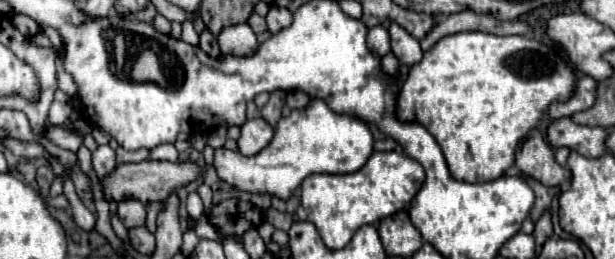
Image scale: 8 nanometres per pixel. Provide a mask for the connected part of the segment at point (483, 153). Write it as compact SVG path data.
M460 32L442 38L424 58L410 68L398 96L398 118L420 122L440 144L448 168L456 180L488 182L506 174L514 164L518 140L522 140L552 102L566 102L576 86L576 74L566 54L540 40L526 36L496 36L486 32Z

